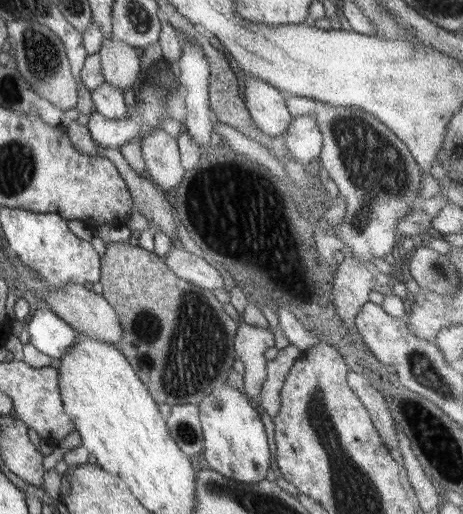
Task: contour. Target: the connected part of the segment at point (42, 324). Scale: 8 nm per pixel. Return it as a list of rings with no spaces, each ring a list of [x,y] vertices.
[[[39,306],[23,330],[24,339],[51,358],[63,355],[76,343],[76,333],[52,310]]]

